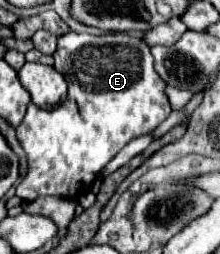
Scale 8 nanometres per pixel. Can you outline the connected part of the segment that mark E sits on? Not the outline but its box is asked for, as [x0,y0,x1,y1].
[17,33,171,201]

